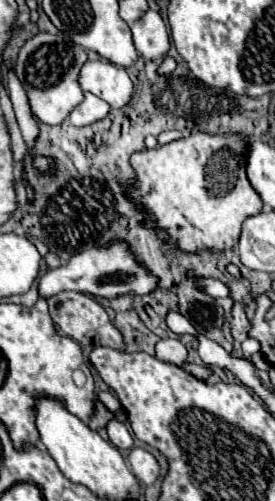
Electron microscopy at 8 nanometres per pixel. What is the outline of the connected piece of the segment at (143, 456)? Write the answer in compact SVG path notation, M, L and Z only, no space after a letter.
M131 449L129 465L131 465L133 475L143 485L153 485L155 479L159 477L159 465L157 465L155 457L149 451L145 451L145 449Z

